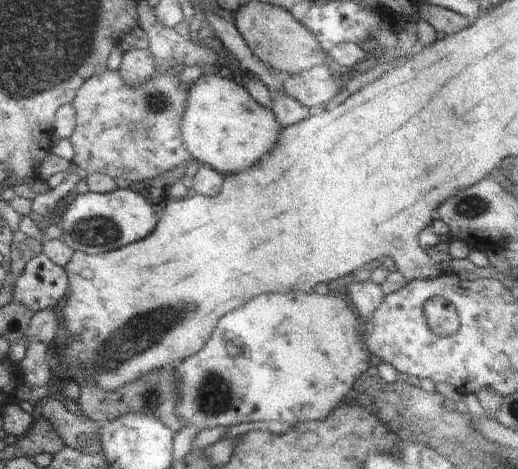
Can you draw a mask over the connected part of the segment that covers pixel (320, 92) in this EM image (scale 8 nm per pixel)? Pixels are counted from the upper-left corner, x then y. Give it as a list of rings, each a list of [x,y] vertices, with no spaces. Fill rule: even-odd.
[[[327,63],[306,72],[282,76],[284,92],[305,107],[328,103],[342,89],[342,81],[332,77]]]

